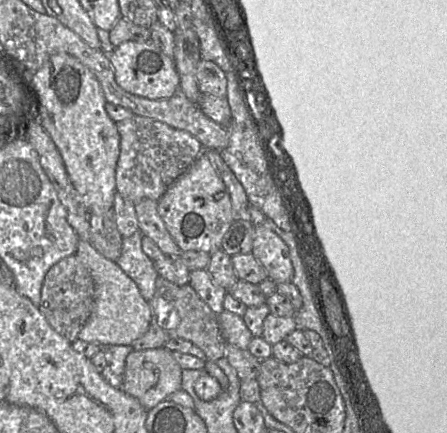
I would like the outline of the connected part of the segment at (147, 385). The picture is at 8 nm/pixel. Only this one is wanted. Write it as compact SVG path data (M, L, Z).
M165 347L132 351L126 358L121 389L136 398L149 411L181 389L182 370L173 358L172 351Z

